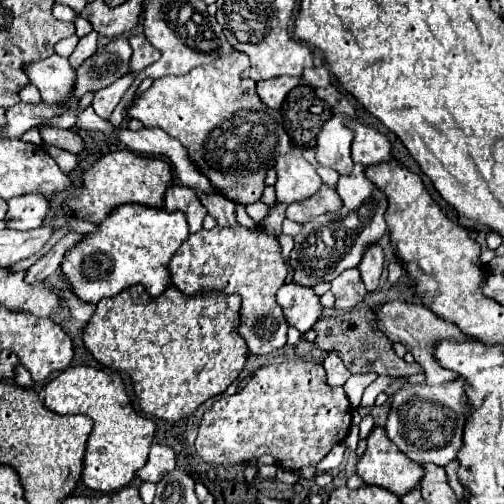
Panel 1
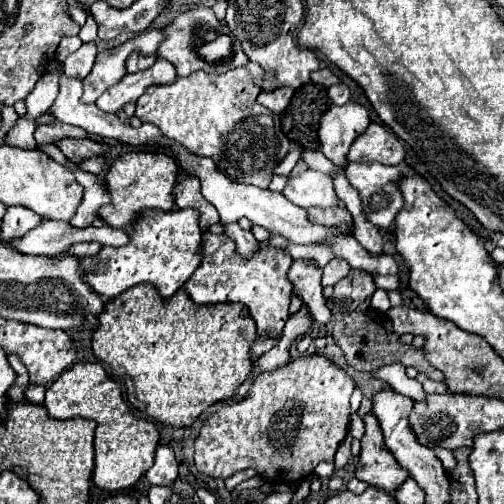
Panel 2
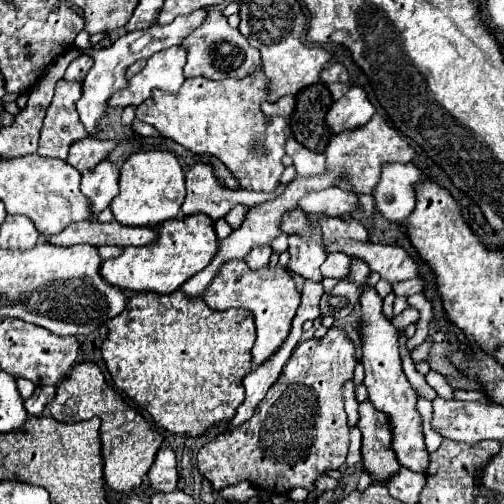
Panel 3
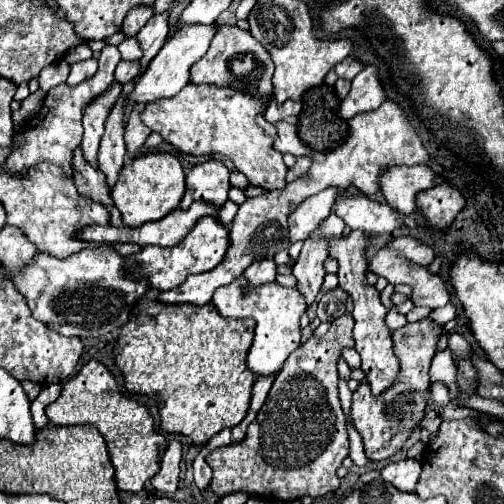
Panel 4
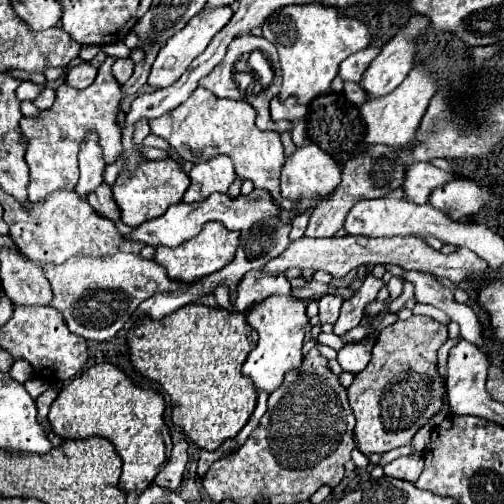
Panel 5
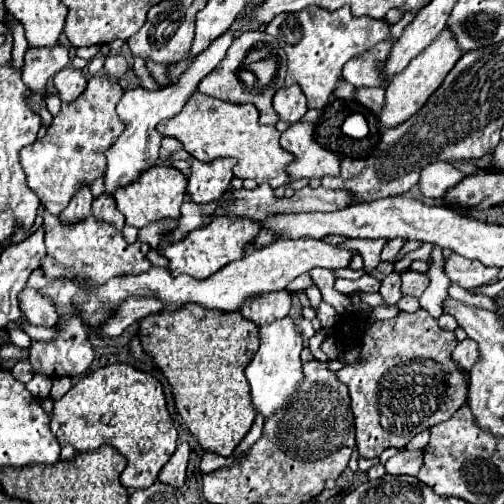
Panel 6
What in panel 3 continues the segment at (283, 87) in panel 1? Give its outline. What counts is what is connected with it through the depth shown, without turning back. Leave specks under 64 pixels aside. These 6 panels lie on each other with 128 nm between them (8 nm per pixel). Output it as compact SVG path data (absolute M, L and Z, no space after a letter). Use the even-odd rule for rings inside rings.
M284 96L274 104L272 102L264 102L262 104L262 112L266 116L280 116L280 118L290 118L294 108L296 108L296 102L294 102L292 96Z

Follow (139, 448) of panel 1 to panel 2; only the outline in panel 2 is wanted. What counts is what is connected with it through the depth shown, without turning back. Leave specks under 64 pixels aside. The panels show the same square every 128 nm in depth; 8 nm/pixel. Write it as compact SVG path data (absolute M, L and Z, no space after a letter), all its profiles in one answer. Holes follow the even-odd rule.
M74 364L46 390L44 408L52 418L90 418L98 422L94 436L94 478L92 482L104 490L118 492L134 486L140 476L154 464L154 452L160 440L156 426L132 414L122 398L120 384L110 380L102 364Z

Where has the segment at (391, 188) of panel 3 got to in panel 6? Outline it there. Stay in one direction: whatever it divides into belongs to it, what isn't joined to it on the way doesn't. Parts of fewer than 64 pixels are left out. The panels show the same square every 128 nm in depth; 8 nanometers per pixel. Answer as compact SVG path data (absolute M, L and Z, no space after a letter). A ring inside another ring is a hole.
M436 162L428 164L420 176L420 190L424 196L440 198L444 192L452 190L466 174L454 168L450 162Z

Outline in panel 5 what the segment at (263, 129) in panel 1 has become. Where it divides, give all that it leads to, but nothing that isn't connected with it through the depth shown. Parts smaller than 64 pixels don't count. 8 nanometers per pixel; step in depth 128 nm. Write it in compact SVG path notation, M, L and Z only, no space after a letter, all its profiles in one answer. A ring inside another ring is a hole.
M196 88L196 92L190 96L190 100L186 100L184 104L180 104L180 108L176 108L174 112L168 112L168 116L164 118L156 118L150 120L150 130L152 134L164 138L170 142L170 146L188 162L192 164L200 164L206 162L218 154L228 154L234 160L236 166L236 176L242 180L252 180L256 188L264 188L268 190L274 198L280 198L280 170L284 164L284 148L280 142L280 134L278 132L262 132L256 128L254 124L256 120L256 110L244 102L244 100L228 100L228 98L218 98L212 96L212 92L204 90L204 88Z

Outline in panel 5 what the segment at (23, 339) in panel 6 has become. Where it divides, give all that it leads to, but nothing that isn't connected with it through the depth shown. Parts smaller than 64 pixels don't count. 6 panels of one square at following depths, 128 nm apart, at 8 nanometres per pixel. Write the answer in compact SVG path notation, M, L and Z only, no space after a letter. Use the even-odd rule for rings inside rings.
M18 359L14 361L9 374L16 381L24 384L34 375L32 366L24 359Z

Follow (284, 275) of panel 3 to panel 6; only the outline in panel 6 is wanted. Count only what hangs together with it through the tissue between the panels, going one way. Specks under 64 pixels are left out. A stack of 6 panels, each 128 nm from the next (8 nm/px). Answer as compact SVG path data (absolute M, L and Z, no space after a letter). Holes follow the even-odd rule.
M290 316L260 328L260 348L258 348L256 356L252 358L252 362L246 366L244 374L250 382L252 404L254 404L256 412L262 414L264 418L270 418L278 410L286 408L292 400L292 394L304 380L300 352L302 352L302 336L296 330L294 320Z

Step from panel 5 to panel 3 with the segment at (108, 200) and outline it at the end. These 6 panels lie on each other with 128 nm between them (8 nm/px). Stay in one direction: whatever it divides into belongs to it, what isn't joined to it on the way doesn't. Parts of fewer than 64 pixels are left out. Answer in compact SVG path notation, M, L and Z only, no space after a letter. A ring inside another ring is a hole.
M84 138L72 144L68 154L68 164L74 166L78 172L82 170L94 170L96 164L114 150L116 142L112 140L98 140L98 138Z

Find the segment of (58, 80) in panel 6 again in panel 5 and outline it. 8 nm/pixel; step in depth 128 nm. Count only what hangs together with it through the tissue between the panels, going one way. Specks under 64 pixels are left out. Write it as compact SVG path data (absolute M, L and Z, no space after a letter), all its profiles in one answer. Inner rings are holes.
M88 62L74 66L66 72L66 84L72 86L74 90L84 90L94 82L94 78L96 78L96 68L92 68Z

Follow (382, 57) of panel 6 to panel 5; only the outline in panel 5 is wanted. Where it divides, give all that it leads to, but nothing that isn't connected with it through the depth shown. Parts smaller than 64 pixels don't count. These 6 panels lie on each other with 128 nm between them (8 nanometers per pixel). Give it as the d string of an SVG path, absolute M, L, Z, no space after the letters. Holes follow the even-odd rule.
M364 48L352 56L348 56L342 64L340 64L340 78L346 82L360 82L364 70L370 66L370 62L380 54L382 48Z

